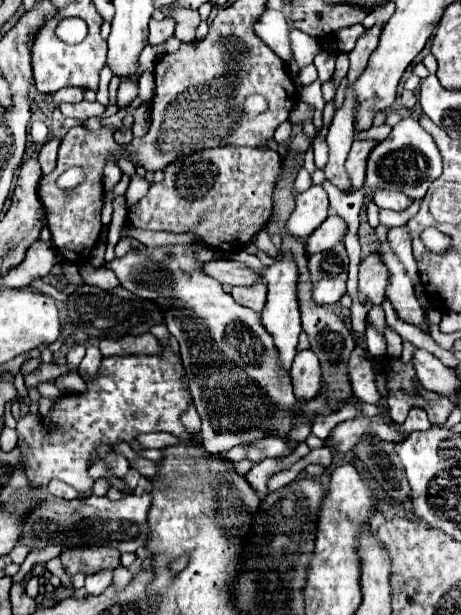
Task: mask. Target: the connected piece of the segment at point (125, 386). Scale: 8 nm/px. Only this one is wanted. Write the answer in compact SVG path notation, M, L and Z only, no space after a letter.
M165 348L161 356L139 354L103 358L101 374L87 384L87 392L61 398L51 408L49 418L23 416L17 422L17 434L25 460L25 474L31 484L47 492L49 480L57 478L77 492L87 492L93 486L93 478L87 476L89 454L93 454L99 444L125 440L137 452L141 446L135 442L135 436L141 432L185 434L179 416L187 408L189 394L181 388L181 374L183 364L169 348Z

